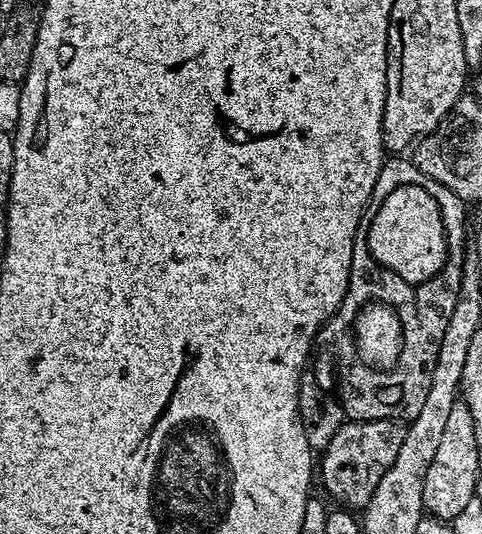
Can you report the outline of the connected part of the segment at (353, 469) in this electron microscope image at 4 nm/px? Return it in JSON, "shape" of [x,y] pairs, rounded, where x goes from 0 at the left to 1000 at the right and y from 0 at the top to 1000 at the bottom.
{"shape":[[[716,787],[705,805],[689,816],[660,863],[660,893],[672,899],[672,916],[697,936],[695,944],[730,957],[753,955],[768,942],[768,927],[784,912],[793,890],[834,845],[840,798],[809,788]]]}

